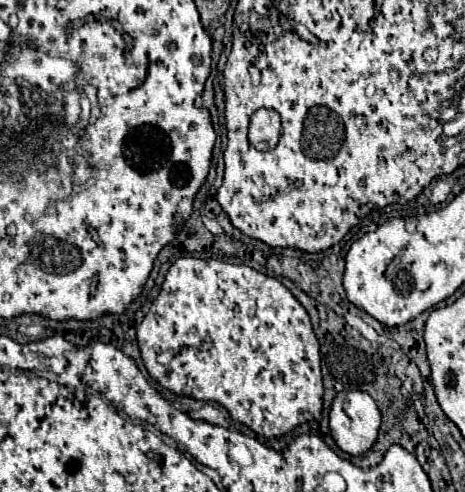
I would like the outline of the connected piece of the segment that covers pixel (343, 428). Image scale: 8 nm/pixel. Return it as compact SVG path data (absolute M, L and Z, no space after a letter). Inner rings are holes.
M340 392L330 412L330 434L350 456L368 452L380 430L380 410L366 392Z

